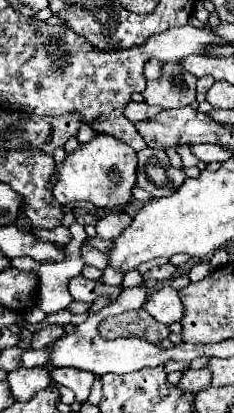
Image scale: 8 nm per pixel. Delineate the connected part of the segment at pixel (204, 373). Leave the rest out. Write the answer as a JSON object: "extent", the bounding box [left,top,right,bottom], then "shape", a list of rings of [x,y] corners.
{"extent":[179,368,211,392],"shape":[[[199,368],[199,370],[187,370],[179,382],[179,388],[187,392],[199,392],[209,384],[211,384],[211,370]]]}

